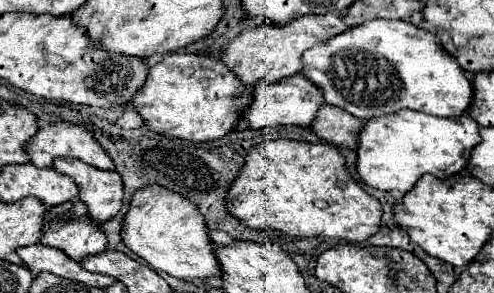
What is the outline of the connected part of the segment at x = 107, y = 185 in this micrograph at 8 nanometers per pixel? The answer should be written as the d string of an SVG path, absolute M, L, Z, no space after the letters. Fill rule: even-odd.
M53 159L53 169L67 175L79 187L79 199L89 207L89 217L95 223L111 219L121 209L123 185L115 171L103 171L81 163L79 159Z

